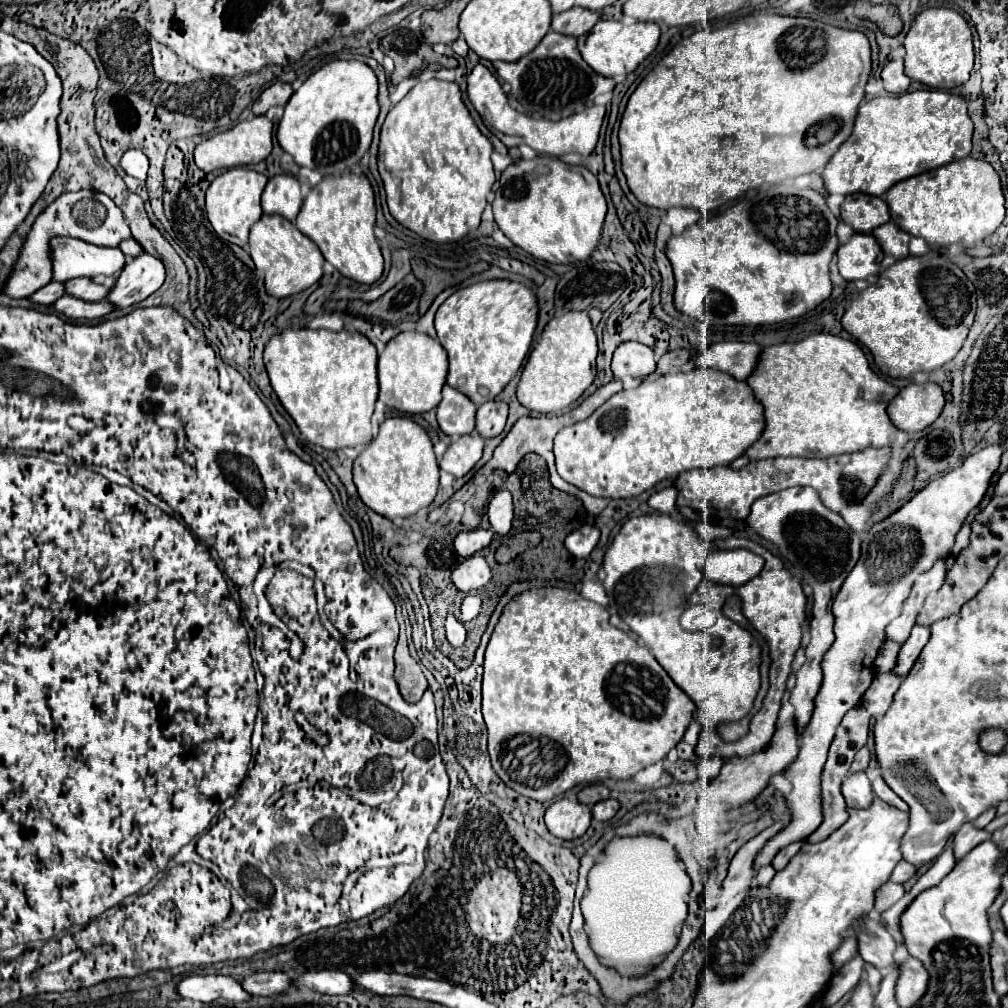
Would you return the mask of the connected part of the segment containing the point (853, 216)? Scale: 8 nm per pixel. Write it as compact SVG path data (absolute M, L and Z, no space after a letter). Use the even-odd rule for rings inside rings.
M850 194L840 206L840 220L852 226L856 232L868 234L874 228L890 220L890 210L886 202L878 196L868 194Z

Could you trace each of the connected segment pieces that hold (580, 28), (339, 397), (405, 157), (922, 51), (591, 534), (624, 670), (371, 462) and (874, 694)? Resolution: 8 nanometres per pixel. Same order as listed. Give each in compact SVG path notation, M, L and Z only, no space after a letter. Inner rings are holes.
M572 8L552 18L552 30L566 36L584 36L600 20L602 12L586 12L586 8Z
M288 328L270 338L264 364L276 396L308 442L340 450L358 444L366 446L372 440L370 418L378 400L378 352L366 336L346 330Z
M432 78L428 82L418 82L386 116L384 120L384 126L382 126L382 132L380 132L380 150L378 150L378 172L382 176L382 182L384 182L384 190L386 190L386 200L388 200L388 208L390 208L390 214L408 230L416 232L418 236L426 238L426 240L432 240L432 242L458 242L460 238L464 238L470 230L478 228L480 226L480 216L486 208L486 196L488 192L492 190L492 184L494 184L494 168L492 168L492 160L490 160L490 154L492 154L492 144L490 140L478 130L478 126L474 124L468 108L464 106L462 102L462 92L460 92L460 86L456 82L444 82L444 80L438 80L438 78Z
M928 8L922 10L904 40L906 55L904 71L908 78L922 82L930 88L950 90L962 86L970 70L974 66L974 48L972 48L972 32L968 22L952 8Z
M586 524L580 530L574 530L572 534L568 534L566 540L564 540L564 544L566 544L566 548L568 548L568 552L572 556L576 556L576 558L588 558L590 552L596 548L598 540L600 540L600 532L594 526Z
M544 586L544 588L530 588L522 594L516 594L502 610L500 620L494 628L494 634L486 648L486 660L484 660L484 682L482 682L482 714L488 726L488 754L492 758L492 768L498 774L498 778L510 786L514 792L546 802L556 798L558 794L564 794L566 790L578 786L578 784L592 784L606 778L632 778L636 772L644 770L650 764L656 764L658 760L666 758L666 754L682 740L690 720L697 716L696 704L672 682L672 678L666 674L666 670L658 664L658 660L650 654L646 646L638 646L636 640L632 640L626 632L614 628L608 622L608 610L600 604L594 604L586 598L582 598L574 590L556 588L556 586Z
M388 418L382 422L378 436L354 460L354 484L362 502L374 512L386 512L384 518L406 518L434 502L438 492L440 466L432 450L432 442L422 426L404 418Z
M884 672L884 674L878 674L870 688L864 692L862 696L862 706L872 714L872 716L882 716L886 714L886 710L890 708L892 704L892 696L894 692L898 690L902 678L896 676L894 672Z

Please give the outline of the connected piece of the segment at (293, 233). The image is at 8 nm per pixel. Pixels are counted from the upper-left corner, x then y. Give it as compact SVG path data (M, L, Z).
M272 214L262 216L250 230L250 256L256 268L264 274L266 292L276 298L286 298L298 294L312 284L316 284L324 274L324 256L320 248L302 234L290 220Z

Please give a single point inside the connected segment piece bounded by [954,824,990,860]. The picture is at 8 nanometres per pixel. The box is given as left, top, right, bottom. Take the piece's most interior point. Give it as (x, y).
(967, 837)

